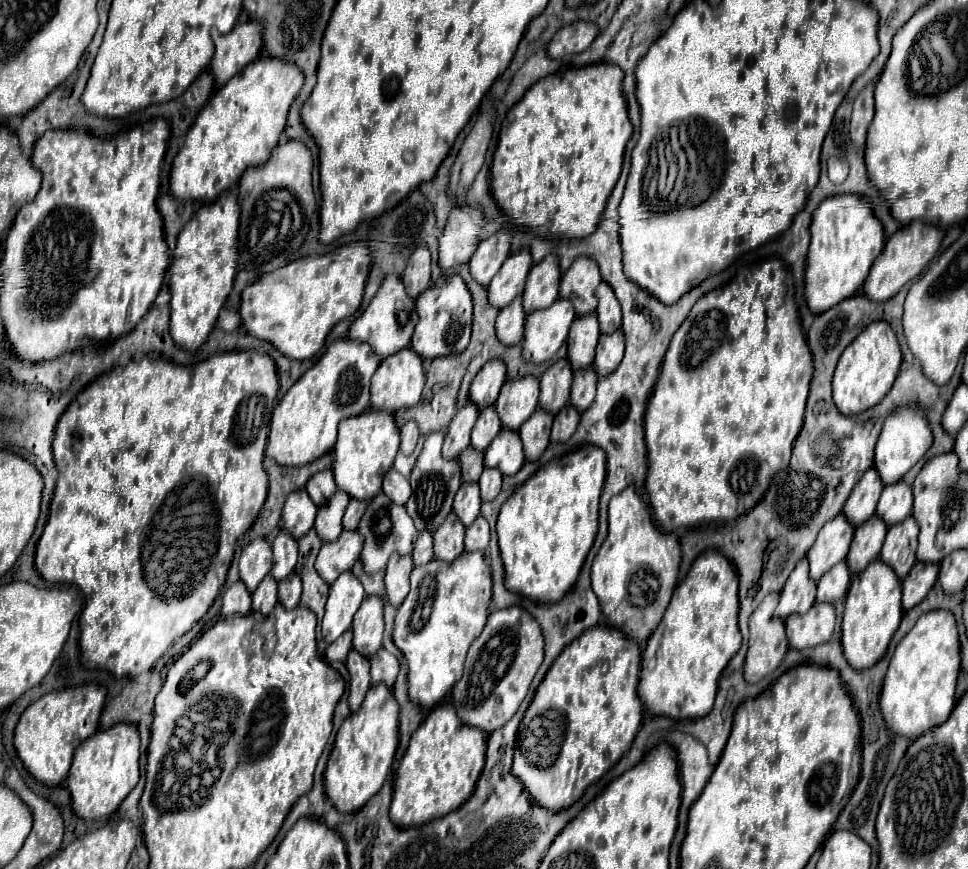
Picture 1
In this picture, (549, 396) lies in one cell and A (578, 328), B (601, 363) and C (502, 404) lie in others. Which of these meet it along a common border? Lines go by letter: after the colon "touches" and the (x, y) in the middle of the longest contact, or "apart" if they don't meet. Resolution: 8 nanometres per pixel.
A: touches (570, 363)
B: apart
C: touches (539, 392)

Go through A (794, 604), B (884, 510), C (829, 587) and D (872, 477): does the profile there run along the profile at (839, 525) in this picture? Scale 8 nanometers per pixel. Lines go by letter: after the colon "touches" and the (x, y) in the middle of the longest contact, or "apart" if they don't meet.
A: touches (808, 570)
B: apart
C: touches (830, 569)
D: touches (849, 519)

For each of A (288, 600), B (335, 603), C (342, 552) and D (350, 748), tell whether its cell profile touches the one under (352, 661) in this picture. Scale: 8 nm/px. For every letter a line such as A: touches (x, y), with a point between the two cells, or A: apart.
A: apart
B: apart
C: apart
D: touches (363, 700)

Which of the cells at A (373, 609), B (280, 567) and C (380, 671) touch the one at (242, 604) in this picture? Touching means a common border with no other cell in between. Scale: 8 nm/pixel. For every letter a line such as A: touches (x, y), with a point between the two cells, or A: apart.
A: apart
B: apart
C: apart

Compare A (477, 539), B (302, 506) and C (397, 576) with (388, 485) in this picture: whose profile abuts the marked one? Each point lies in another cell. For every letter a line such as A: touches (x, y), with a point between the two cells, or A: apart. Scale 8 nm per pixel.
A: apart
B: apart
C: apart

